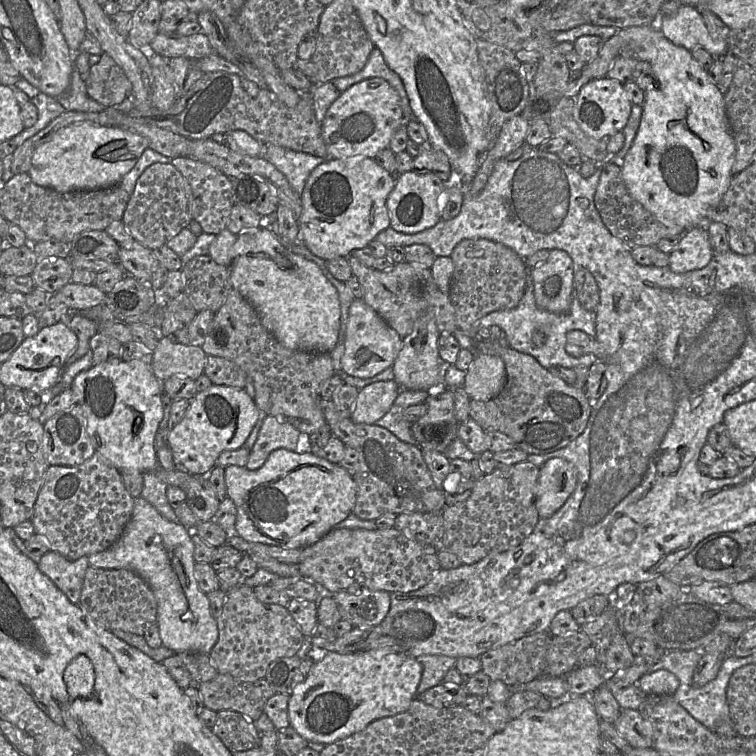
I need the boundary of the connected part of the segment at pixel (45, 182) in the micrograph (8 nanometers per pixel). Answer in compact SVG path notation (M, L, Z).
M83 121L58 130L40 145L28 174L35 184L60 193L107 188L118 185L147 148L148 139L139 134Z

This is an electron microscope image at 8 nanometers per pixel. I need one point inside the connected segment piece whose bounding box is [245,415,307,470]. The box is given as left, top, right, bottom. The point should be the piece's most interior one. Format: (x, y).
(274, 434)

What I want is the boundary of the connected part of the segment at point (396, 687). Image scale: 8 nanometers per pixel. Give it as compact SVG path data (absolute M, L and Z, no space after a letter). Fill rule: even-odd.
M387 649L328 652L315 662L288 701L290 726L307 741L332 744L365 729L371 722L405 712L416 697L423 667L404 652Z

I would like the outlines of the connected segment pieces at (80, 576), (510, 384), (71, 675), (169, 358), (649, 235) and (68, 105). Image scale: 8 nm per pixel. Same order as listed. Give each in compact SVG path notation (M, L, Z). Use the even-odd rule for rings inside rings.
M55 551L41 556L38 568L73 604L80 601L81 590L87 568L88 556L69 560Z
M478 339L476 343L474 342L474 353L484 353L488 355L494 355L500 357L504 364L505 364L505 369L506 369L506 383L503 388L503 390L499 393L498 396L495 398L483 402L483 401L476 401L471 399L470 401L470 418L472 418L484 431L498 431L501 432L508 437L510 437L515 445L516 448L519 448L523 451L525 451L527 454L535 454L535 455L542 455L542 454L548 454L551 452L554 452L556 450L562 449L569 445L572 441L574 441L579 435L581 435L587 425L588 419L590 417L591 411L592 411L592 402L588 399L586 392L585 392L585 386L587 382L587 376L588 376L588 371L589 368L584 366L584 365L578 365L576 366L573 370L576 373L576 383L574 385L568 385L565 383L562 379L552 375L548 369L542 367L539 362L532 356L518 352L510 347L503 347L501 346L497 341L492 341L493 343L490 343L488 341Z
M85 655L73 659L64 671L64 681L72 696L89 696L94 689L94 667Z
M165 336L152 353L152 370L161 381L171 376L196 380L204 372L207 356L201 346L183 345Z
M608 163L603 166L598 187L594 196L596 209L609 232L629 248L656 246L659 240L681 235L686 232L683 227L668 227L658 221L629 193L622 178L621 167Z
M75 59L70 86L66 92L57 98L57 100L66 111L91 113L102 112L106 108L89 96L86 90L86 83L75 67Z

